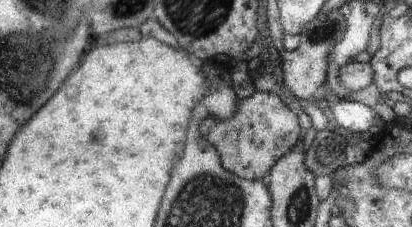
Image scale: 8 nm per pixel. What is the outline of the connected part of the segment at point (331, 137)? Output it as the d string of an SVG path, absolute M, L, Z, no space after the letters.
M328 128L316 132L315 139L306 152L305 163L315 177L332 176L346 162L346 135Z

